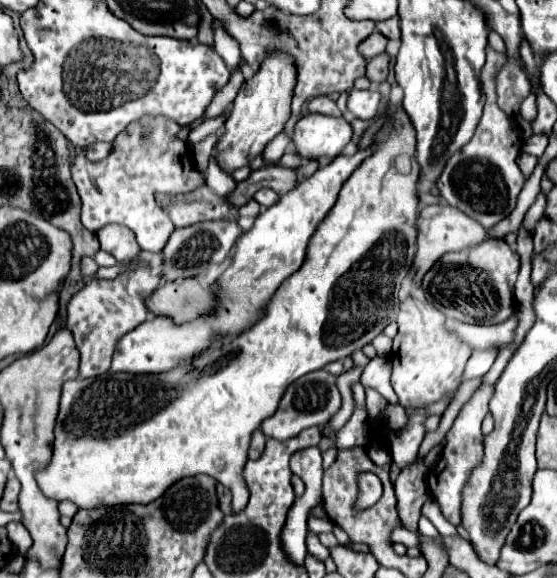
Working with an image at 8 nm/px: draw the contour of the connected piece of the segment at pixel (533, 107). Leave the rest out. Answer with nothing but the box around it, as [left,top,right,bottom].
[521,94,537,121]

